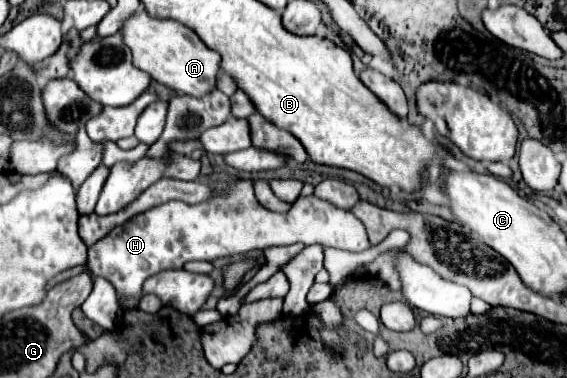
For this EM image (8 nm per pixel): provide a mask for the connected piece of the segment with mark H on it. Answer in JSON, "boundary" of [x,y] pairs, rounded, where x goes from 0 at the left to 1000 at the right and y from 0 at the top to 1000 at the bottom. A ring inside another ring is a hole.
{"boundary":[[[370,479],[367,495],[374,505],[367,532],[346,542],[296,532],[201,601],[187,627],[155,659],[159,722],[190,738],[205,759],[212,791],[243,791],[250,786],[250,754],[261,733],[293,712],[321,712],[332,690],[381,690],[392,680],[434,675],[448,659],[519,643],[568,643],[575,653],[621,669],[656,653],[642,595],[617,558],[596,553],[554,516],[522,526],[508,563],[487,563],[466,553],[451,532],[444,479]]]}

